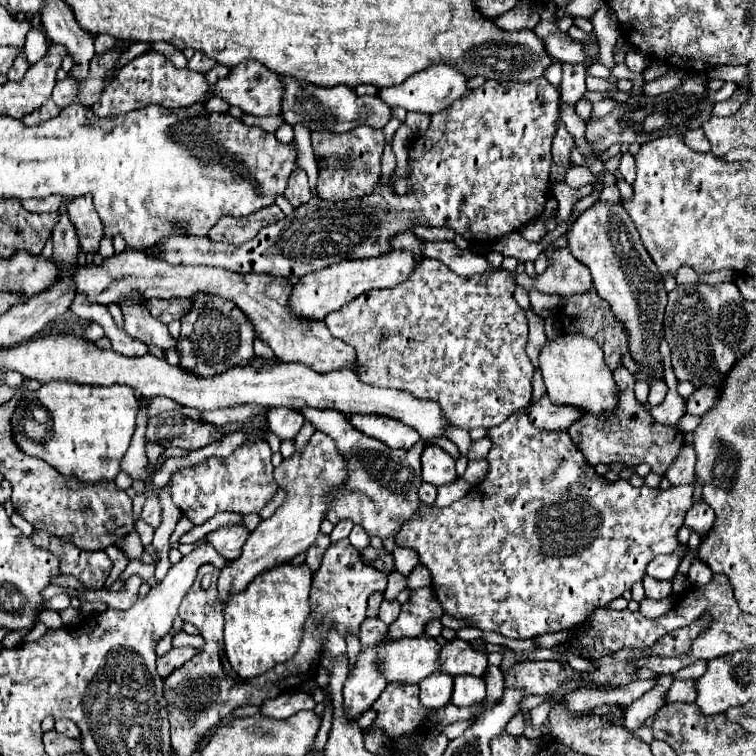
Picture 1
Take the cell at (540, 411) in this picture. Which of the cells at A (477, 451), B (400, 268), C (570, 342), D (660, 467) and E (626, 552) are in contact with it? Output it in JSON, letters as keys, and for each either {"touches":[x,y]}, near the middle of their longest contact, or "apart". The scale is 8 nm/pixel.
{"A":"apart","B":"apart","C":{"touches":[562,404]},"D":{"touches":[575,420]},"E":{"touches":[541,428]}}

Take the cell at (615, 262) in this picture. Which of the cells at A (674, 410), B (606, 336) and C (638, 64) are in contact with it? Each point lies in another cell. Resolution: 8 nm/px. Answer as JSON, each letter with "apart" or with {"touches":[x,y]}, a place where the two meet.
{"A":{"touches":[660,352]},"B":{"touches":[614,316]},"C":"apart"}

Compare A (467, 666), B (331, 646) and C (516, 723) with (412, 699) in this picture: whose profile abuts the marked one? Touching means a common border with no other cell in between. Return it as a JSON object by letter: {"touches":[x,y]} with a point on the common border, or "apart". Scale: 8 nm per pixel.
{"A":"apart","B":"apart","C":"apart"}

